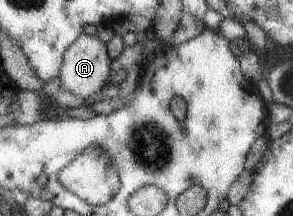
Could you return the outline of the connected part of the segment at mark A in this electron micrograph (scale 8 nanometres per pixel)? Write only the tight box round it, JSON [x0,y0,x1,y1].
[60,34,110,98]

